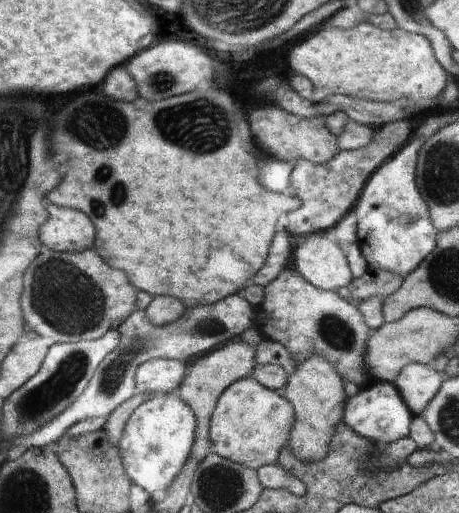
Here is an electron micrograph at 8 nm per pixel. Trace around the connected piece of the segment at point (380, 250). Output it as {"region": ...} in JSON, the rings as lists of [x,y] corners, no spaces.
{"region":[[[428,137],[411,140],[393,160],[388,160],[367,181],[358,207],[352,212],[357,221],[358,245],[369,268],[389,270],[405,277],[437,246],[438,232],[431,222],[429,208],[416,184],[417,156]]]}

